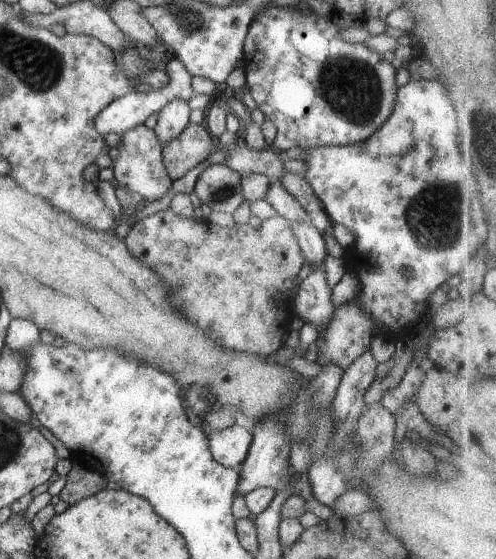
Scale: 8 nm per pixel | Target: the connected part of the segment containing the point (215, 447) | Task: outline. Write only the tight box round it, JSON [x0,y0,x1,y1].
[204,424,252,468]

